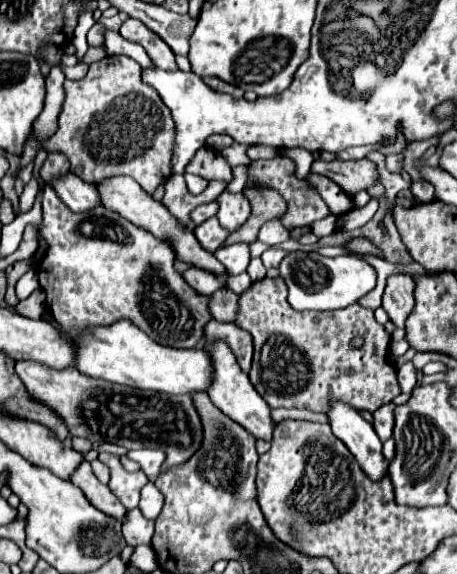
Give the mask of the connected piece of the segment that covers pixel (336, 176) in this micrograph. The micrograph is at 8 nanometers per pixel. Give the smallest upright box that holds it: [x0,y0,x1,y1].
[311,158,379,196]

